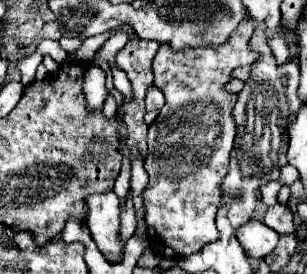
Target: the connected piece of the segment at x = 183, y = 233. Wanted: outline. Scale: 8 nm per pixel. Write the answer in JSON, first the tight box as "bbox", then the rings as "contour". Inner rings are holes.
{"bbox":[144,20,258,258],"contour":[[[242,20],[232,32],[230,40],[218,48],[196,46],[184,50],[172,50],[170,44],[162,44],[154,56],[152,72],[154,84],[164,92],[166,104],[158,114],[158,120],[148,130],[148,158],[144,168],[150,176],[150,184],[144,190],[144,208],[148,224],[150,248],[162,258],[184,258],[194,252],[200,252],[202,246],[218,240],[216,212],[222,206],[222,182],[228,174],[228,158],[234,144],[236,122],[232,120],[232,108],[236,104],[236,94],[226,90],[226,84],[232,80],[232,70],[238,66],[248,66],[258,60],[258,52],[250,48],[250,38],[254,36],[256,24],[252,20]],[[180,124],[180,136],[174,128]]]}

